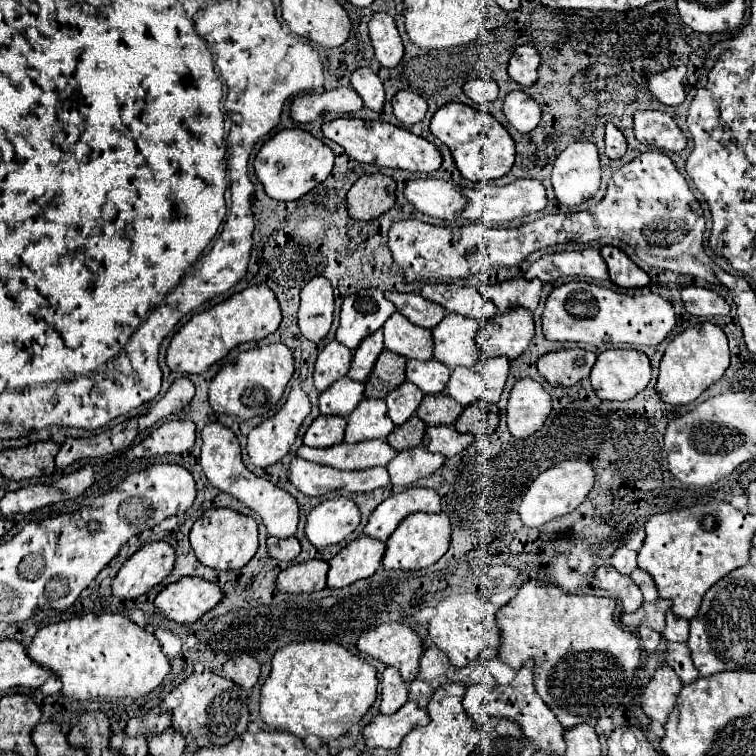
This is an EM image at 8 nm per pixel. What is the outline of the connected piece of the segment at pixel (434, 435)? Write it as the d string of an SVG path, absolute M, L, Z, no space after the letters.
M427 427L427 433L423 437L423 447L431 453L441 453L445 457L453 457L459 451L463 451L473 441L471 435L461 435L455 431L455 427Z

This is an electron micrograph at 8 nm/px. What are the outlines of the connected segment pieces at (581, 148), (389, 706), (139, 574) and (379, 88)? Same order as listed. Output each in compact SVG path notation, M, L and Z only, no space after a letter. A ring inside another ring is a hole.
M571 143L553 163L551 183L559 203L575 207L595 197L601 165L593 143Z
M387 667L383 671L383 683L381 683L381 705L379 711L383 715L391 715L395 713L399 707L403 707L403 703L407 703L407 683L403 683L403 679L399 677L397 669Z
M165 541L143 545L131 559L123 563L113 579L113 595L119 599L137 599L161 583L175 563L175 551Z
M361 67L361 69L353 71L351 87L359 93L365 107L369 107L371 111L381 111L381 107L385 103L383 83L369 67Z

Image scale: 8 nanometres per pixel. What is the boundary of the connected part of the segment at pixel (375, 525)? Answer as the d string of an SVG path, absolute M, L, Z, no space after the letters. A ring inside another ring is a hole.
M411 487L403 493L391 495L383 503L377 505L377 509L371 513L367 525L363 527L363 533L379 539L385 543L389 535L397 529L397 525L411 513L439 513L441 501L439 495L433 489L427 487Z

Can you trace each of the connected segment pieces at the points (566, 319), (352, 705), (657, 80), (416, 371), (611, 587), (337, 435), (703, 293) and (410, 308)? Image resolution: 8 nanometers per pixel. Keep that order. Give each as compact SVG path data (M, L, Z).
M571 281L555 287L543 311L543 335L549 341L575 341L593 347L607 343L627 343L633 347L659 345L673 331L675 323L673 305L655 293L625 295L585 281Z
M305 641L289 643L273 655L273 667L261 687L261 719L273 729L289 731L301 739L317 735L321 739L337 739L349 731L351 725L359 723L367 709L377 697L377 673L361 657L349 653L345 647L333 641Z
M671 67L663 73L655 73L649 81L649 91L663 103L663 105L681 105L685 101L685 89L687 89L687 67Z
M435 359L429 361L407 361L407 381L415 383L423 395L441 393L449 381L449 369Z
M599 567L595 571L595 579L599 581L601 589L605 589L621 603L623 613L633 613L641 607L643 597L639 593L639 587L627 575L619 575L613 567Z
M319 415L307 429L303 443L309 447L333 447L343 441L347 421L343 417Z
M685 287L681 289L681 299L685 309L697 317L715 317L715 315L725 317L729 313L729 303L711 289Z
M387 291L385 299L391 301L395 309L401 315L405 315L413 325L419 325L425 329L437 327L445 317L445 311L437 309L439 305L431 305L431 301L427 303L427 299L423 299L417 293L389 293Z

